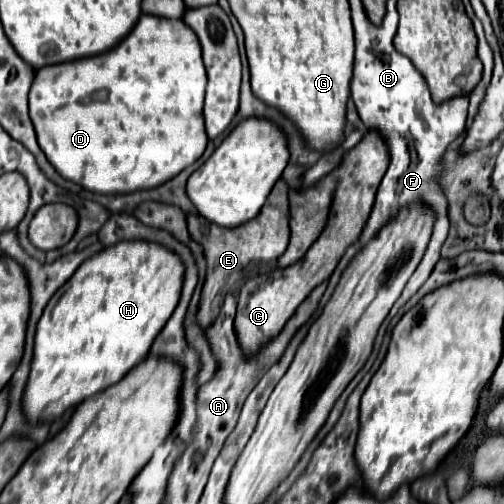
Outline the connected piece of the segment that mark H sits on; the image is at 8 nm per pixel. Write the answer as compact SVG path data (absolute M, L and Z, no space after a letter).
M119 242L85 260L73 278L69 278L69 282L53 294L49 306L45 306L43 316L37 322L31 372L21 400L27 422L51 424L61 418L67 408L81 404L85 398L103 392L111 384L117 384L131 368L143 362L151 350L153 338L157 338L161 326L165 326L179 302L177 294L181 294L181 284L181 260L159 244Z

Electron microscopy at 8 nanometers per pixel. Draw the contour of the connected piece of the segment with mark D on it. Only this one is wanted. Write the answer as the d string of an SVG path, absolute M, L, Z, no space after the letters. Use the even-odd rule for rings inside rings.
M141 14L131 34L113 50L37 70L29 92L29 114L41 150L65 180L97 194L131 194L165 184L201 158L207 146L203 126L205 84L202 49L193 30L183 20ZM97 90L107 90L107 98L93 100Z

